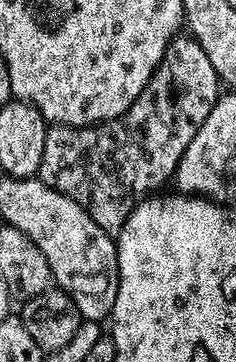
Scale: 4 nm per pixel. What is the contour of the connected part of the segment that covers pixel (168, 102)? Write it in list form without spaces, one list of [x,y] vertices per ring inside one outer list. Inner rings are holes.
[[[179,35],[164,51],[164,59],[160,59],[144,91],[124,115],[84,129],[50,125],[38,180],[80,203],[105,233],[117,235],[139,201],[173,178],[188,143],[216,107],[220,82],[216,67],[203,54],[204,47],[193,37]]]

